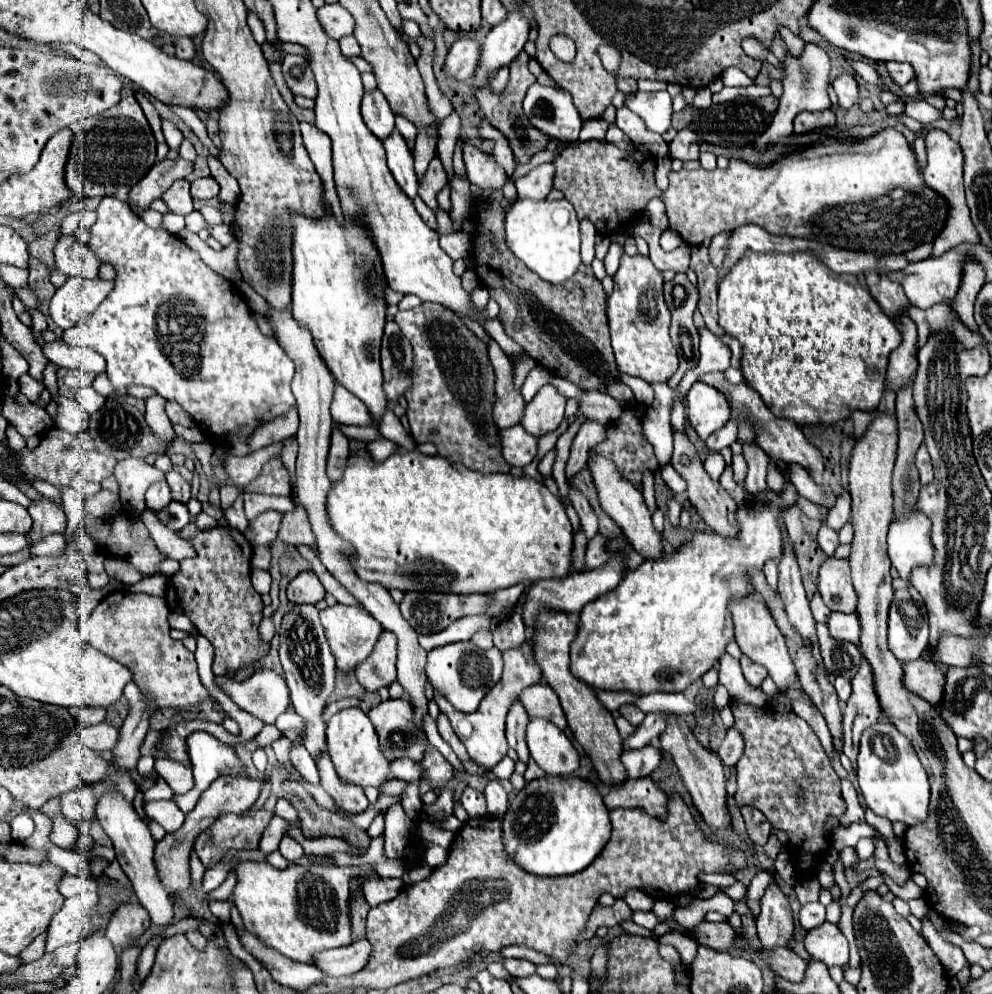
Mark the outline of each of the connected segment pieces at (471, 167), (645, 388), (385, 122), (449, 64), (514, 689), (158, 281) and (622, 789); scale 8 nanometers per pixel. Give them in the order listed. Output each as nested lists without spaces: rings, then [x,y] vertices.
[[[463,142],[463,160],[467,166],[467,178],[471,184],[487,190],[495,188],[501,190],[505,184],[505,170],[493,160],[491,154],[481,152],[479,148],[471,146],[469,142]]]
[[[621,374],[619,380],[631,388],[631,392],[633,392],[637,402],[643,402],[647,406],[653,402],[653,388],[645,380],[635,378],[635,376],[627,376],[627,374]]]
[[[377,88],[363,94],[361,116],[363,116],[363,122],[367,124],[367,128],[379,140],[385,140],[387,134],[391,132],[391,128],[395,128],[395,116],[393,116],[391,108],[387,106],[385,96]]]
[[[461,38],[449,48],[443,70],[455,80],[469,80],[471,72],[475,72],[477,62],[479,62],[479,42]]]
[[[531,640],[523,642],[523,646],[519,646],[519,648],[505,650],[503,660],[505,660],[505,668],[503,668],[501,680],[487,692],[487,696],[483,696],[483,702],[479,704],[479,708],[475,712],[471,712],[471,714],[459,712],[459,710],[451,708],[451,704],[447,704],[447,700],[443,700],[443,696],[435,696],[439,708],[449,716],[451,726],[453,726],[455,734],[459,736],[459,740],[465,744],[469,756],[485,770],[491,770],[501,758],[505,758],[505,754],[509,750],[509,744],[505,738],[505,716],[507,716],[513,700],[517,698],[517,694],[523,688],[537,684],[543,676],[539,664],[535,662]]]
[[[107,196],[97,208],[97,222],[89,228],[87,248],[97,254],[101,264],[115,268],[115,286],[91,316],[63,332],[63,342],[97,350],[107,360],[107,376],[115,392],[127,394],[129,384],[149,386],[165,400],[177,402],[201,428],[215,436],[225,436],[243,424],[255,428],[285,414],[295,404],[291,392],[293,360],[275,338],[259,332],[243,294],[213,272],[181,238],[161,228],[149,228],[125,202]]]
[[[633,778],[623,786],[611,788],[605,796],[605,804],[609,810],[613,808],[643,808],[649,816],[663,820],[667,816],[667,792],[663,792],[653,778]]]

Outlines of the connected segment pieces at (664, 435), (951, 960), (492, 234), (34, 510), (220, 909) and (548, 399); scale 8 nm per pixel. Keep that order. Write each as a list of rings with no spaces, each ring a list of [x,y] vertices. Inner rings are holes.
[[[651,384],[655,388],[655,402],[649,406],[649,412],[645,416],[645,438],[653,444],[659,470],[669,466],[671,454],[673,454],[673,430],[669,424],[669,408],[671,400],[677,392],[673,392],[667,384]]]
[[[926,918],[921,920],[923,924],[922,934],[929,944],[933,952],[944,967],[945,972],[950,976],[956,974],[963,969],[963,967],[970,967],[971,964],[967,961],[963,951],[950,943],[941,939],[933,924]]]
[[[495,200],[479,202],[479,216],[475,218],[475,252],[473,260],[477,266],[479,280],[489,290],[491,298],[501,306],[499,320],[505,326],[505,332],[519,342],[527,354],[549,372],[563,376],[577,384],[581,390],[599,390],[599,386],[617,382],[617,364],[613,358],[609,342],[609,326],[605,322],[605,292],[601,282],[593,276],[591,266],[581,264],[575,272],[575,278],[555,286],[531,272],[521,260],[511,256],[503,244],[503,216]],[[491,238],[497,240],[497,248],[491,246]],[[569,286],[577,286],[583,294],[581,308],[571,308],[567,296]]]
[[[43,498],[41,502],[33,502],[29,506],[29,514],[33,518],[33,528],[29,534],[29,542],[31,546],[35,542],[39,542],[41,538],[45,538],[47,534],[63,534],[65,532],[65,512],[53,504],[49,498]]]
[[[210,900],[210,911],[220,922],[227,922],[230,920],[231,903],[228,901]]]
[[[547,384],[525,406],[519,424],[535,438],[541,438],[543,434],[557,430],[563,418],[565,418],[565,398],[551,384]]]

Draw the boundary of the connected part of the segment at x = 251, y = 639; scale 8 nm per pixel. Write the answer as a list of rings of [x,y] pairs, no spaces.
[[[195,522],[177,532],[179,538],[189,538],[197,550],[195,558],[181,560],[179,572],[169,580],[167,604],[173,612],[185,614],[193,626],[215,648],[215,672],[229,674],[249,662],[257,662],[269,652],[269,642],[259,636],[259,622],[263,618],[261,596],[251,586],[249,562],[253,548],[249,540],[235,528],[199,530]]]

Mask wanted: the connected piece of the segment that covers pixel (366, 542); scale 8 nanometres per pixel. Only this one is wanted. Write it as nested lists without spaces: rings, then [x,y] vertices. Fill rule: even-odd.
[[[367,450],[353,454],[345,468],[343,480],[331,486],[331,492],[327,496],[327,514],[329,514],[331,526],[335,528],[335,532],[355,546],[357,550],[355,570],[361,576],[361,580],[379,582],[387,590],[397,588],[401,592],[419,590],[419,592],[449,592],[449,594],[487,594],[487,592],[515,586],[519,582],[533,582],[539,578],[567,578],[569,566],[571,566],[573,526],[561,502],[537,478],[513,476],[513,474],[479,474],[461,464],[443,460],[441,456],[425,456],[417,450],[413,452],[399,450],[395,452],[395,456],[389,456],[385,462],[377,462],[377,464],[371,460]]]

